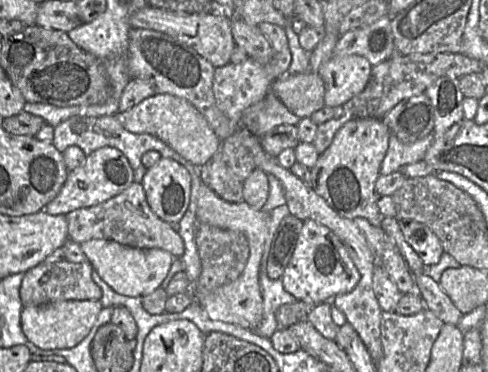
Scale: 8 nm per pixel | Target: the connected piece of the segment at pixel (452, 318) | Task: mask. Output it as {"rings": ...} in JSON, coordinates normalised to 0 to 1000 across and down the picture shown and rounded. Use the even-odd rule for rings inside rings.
{"rings":[[[850,737],[869,825],[889,839],[910,871],[939,874],[949,841],[928,817],[898,758],[873,737]]]}

